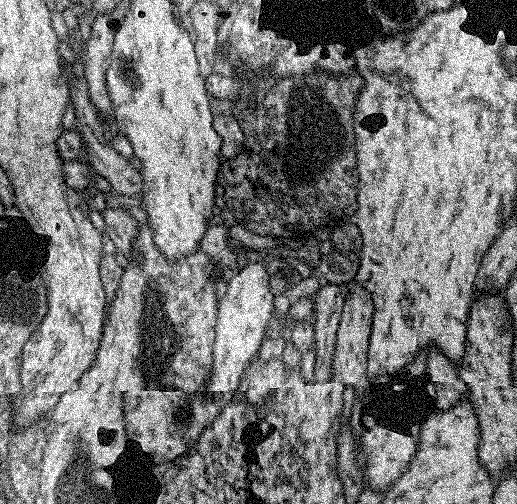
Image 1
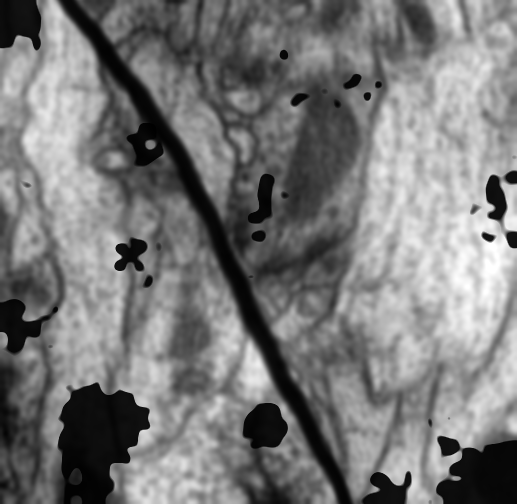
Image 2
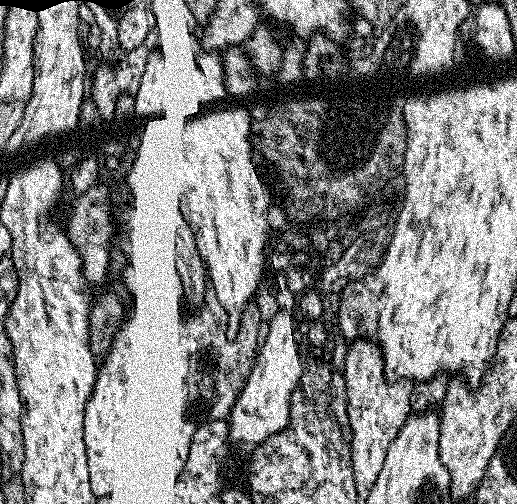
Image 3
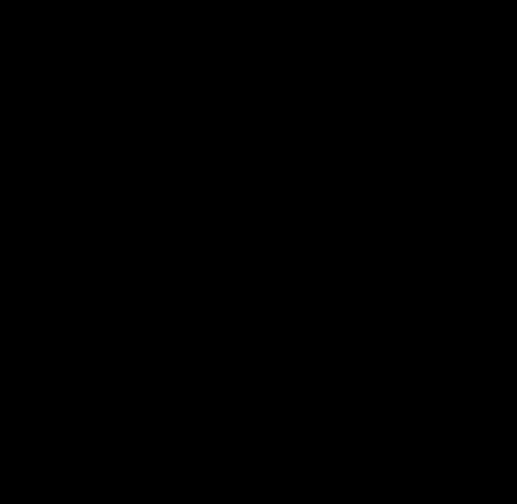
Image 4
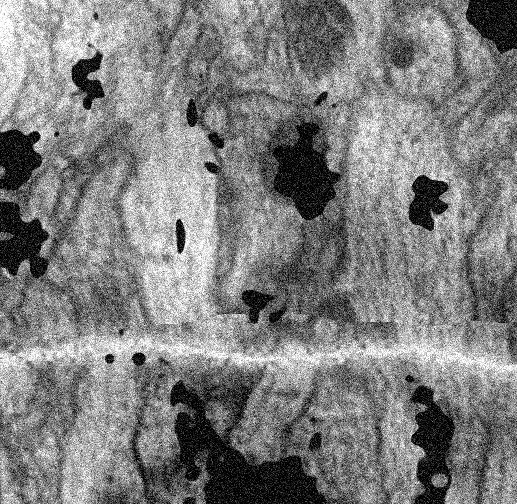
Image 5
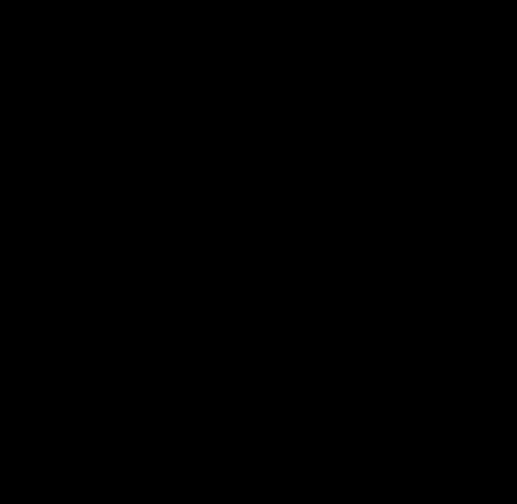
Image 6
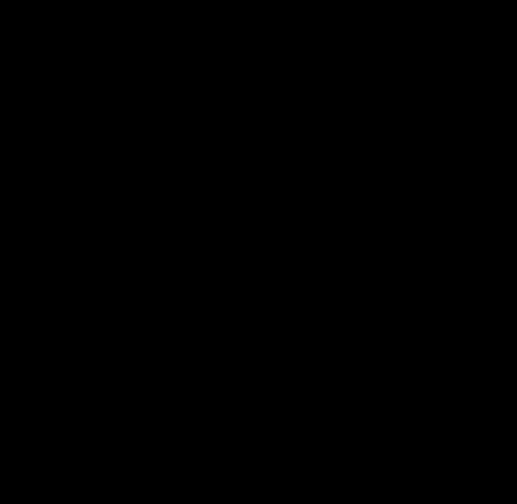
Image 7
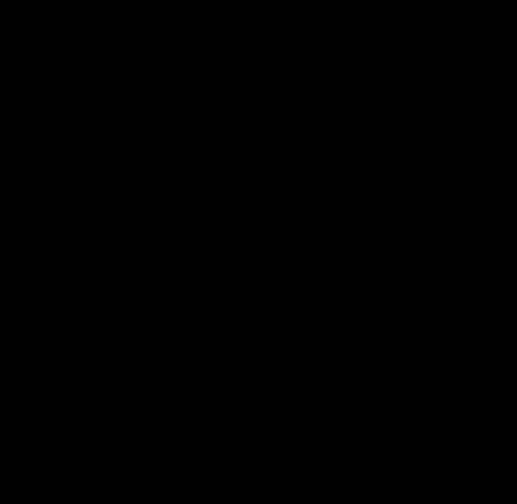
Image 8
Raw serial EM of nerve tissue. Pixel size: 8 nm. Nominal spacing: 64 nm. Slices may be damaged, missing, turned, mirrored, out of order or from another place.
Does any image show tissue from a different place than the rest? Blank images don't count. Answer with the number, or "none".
none

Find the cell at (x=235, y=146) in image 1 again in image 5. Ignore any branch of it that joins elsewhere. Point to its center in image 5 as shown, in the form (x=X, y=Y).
(x=216, y=117)

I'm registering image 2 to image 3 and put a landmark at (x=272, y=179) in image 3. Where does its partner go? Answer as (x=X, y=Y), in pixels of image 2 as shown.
(x=241, y=226)

